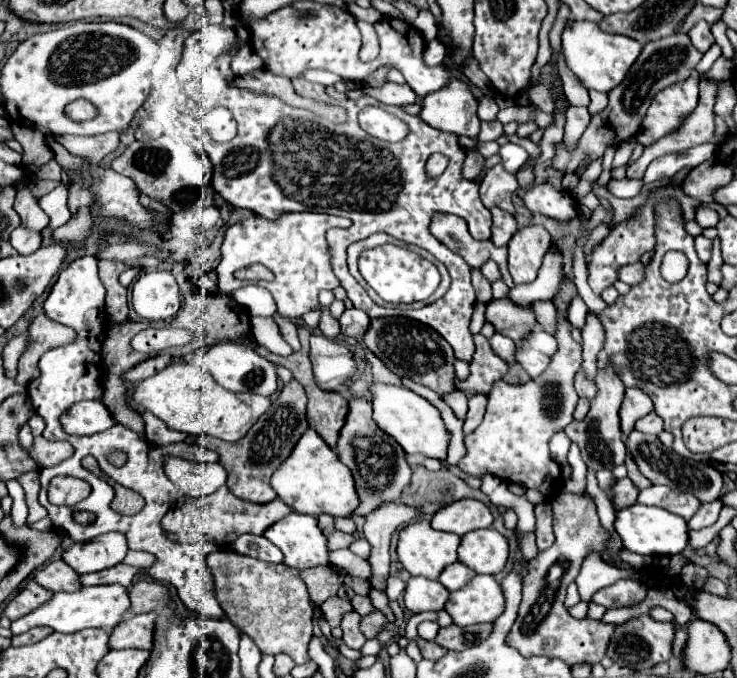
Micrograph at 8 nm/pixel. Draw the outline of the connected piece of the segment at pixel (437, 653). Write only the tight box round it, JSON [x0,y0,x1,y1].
[417,640,447,660]

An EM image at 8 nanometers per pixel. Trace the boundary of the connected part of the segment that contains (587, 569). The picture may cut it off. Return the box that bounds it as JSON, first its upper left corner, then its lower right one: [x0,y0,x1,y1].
[575,552,625,602]

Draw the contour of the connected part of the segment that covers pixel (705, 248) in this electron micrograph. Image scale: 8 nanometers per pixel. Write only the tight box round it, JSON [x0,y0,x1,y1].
[695,234,713,262]

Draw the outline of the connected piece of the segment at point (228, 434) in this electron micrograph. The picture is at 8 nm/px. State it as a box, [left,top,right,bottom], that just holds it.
[133,364,271,442]

